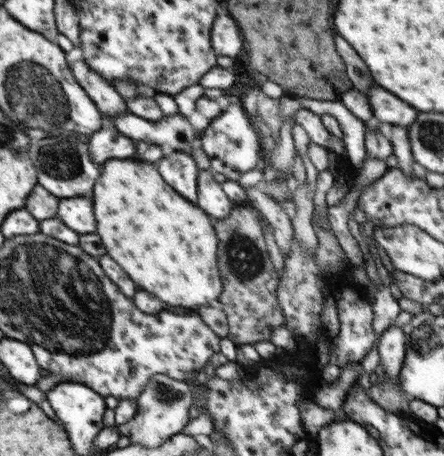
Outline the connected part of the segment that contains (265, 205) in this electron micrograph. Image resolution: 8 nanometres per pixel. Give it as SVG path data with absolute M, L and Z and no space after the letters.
M267 179L260 180L260 182L252 187L244 189L248 197L248 202L251 206L258 209L264 215L275 237L275 242L278 245L284 258L288 258L290 254L290 245L294 239L294 230L291 223L290 213L274 202L264 194Z

